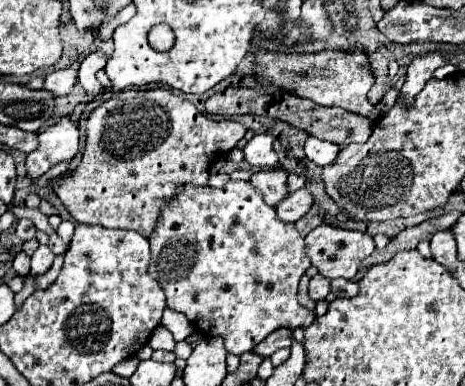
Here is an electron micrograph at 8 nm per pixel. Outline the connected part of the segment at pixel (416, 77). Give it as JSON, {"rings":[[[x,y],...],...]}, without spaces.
{"rings":[[[429,53],[429,55],[423,55],[423,57],[415,57],[413,63],[409,65],[407,69],[407,77],[405,77],[405,83],[399,91],[401,99],[407,103],[407,107],[411,107],[413,103],[413,97],[425,87],[425,83],[433,77],[433,71],[441,65],[445,65],[447,59],[445,55],[441,53]]]}

